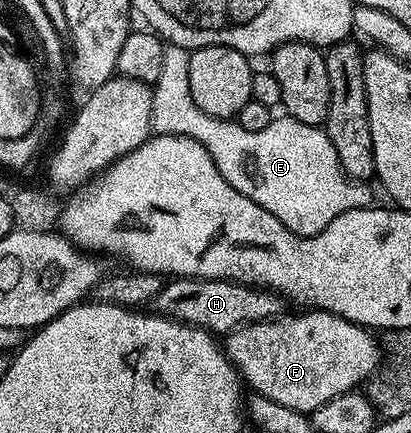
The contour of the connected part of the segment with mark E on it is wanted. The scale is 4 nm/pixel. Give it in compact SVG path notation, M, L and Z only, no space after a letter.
M172 45L165 48L163 73L153 87L153 131L156 134L182 135L197 141L203 149L207 149L219 173L227 177L236 191L243 193L243 197L251 197L255 205L265 207L271 217L283 221L283 225L297 235L318 235L320 231L327 229L330 219L339 217L339 213L370 206L369 191L365 188L368 186L364 182L350 181L347 178L339 165L335 145L331 145L327 133L321 127L303 125L288 117L273 117L265 129L251 133L233 119L216 119L203 113L203 109L195 105L195 97L191 97L189 75L193 70L189 56L190 52L186 48Z

